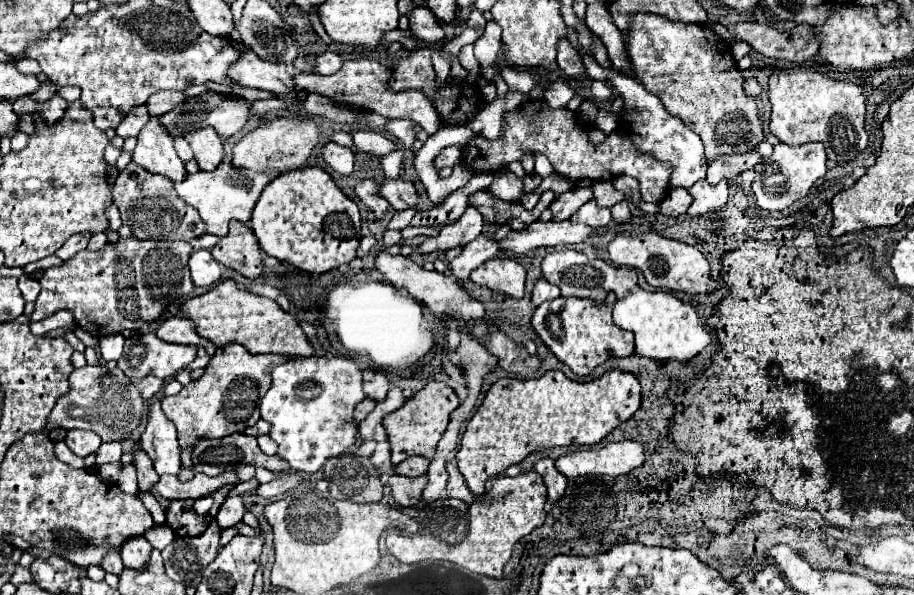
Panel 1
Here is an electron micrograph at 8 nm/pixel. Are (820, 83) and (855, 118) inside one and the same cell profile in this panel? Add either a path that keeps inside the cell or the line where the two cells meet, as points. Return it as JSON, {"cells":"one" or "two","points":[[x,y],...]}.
{"cells":"one","points":[[852,118]]}

